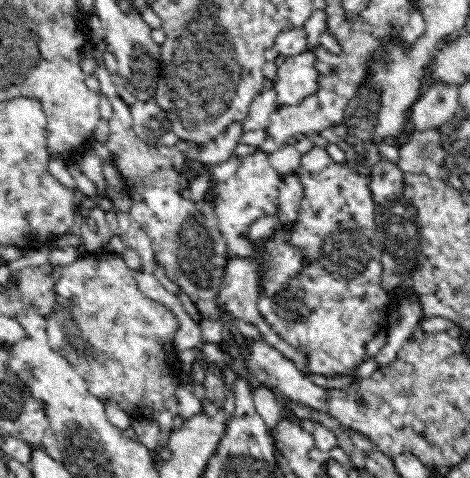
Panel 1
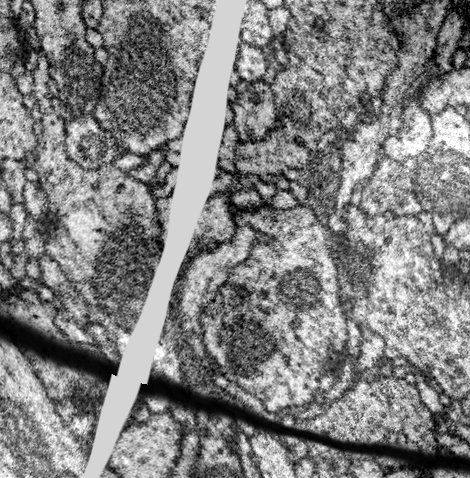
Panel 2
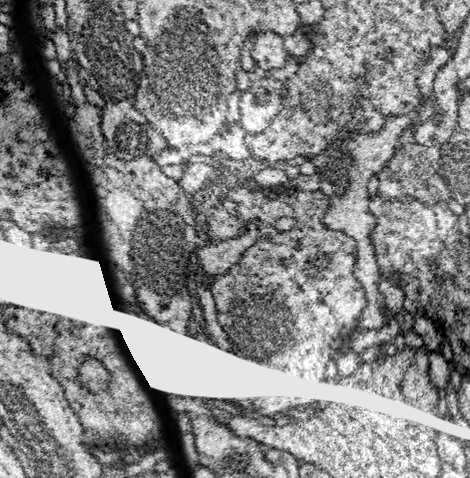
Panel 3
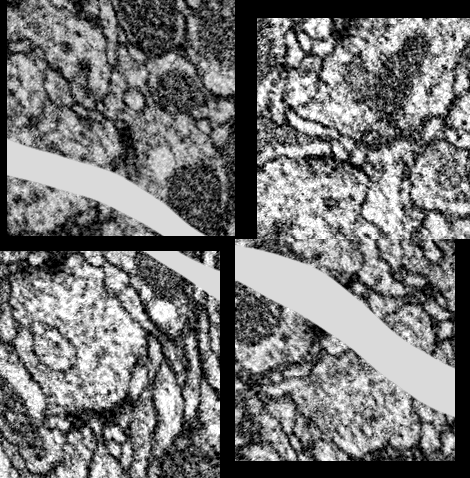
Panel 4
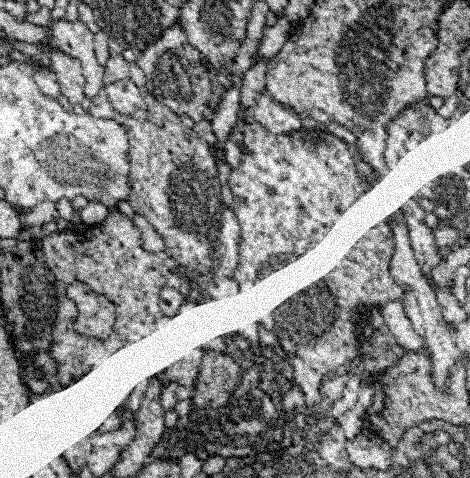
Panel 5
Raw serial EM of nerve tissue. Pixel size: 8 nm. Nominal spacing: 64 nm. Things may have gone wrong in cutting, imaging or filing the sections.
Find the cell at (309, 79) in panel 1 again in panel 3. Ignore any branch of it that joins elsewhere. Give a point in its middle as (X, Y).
(259, 106)

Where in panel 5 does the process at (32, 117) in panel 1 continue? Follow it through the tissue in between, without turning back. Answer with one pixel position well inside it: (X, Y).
(13, 118)

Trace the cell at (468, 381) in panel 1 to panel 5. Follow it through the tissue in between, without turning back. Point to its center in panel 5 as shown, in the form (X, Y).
(404, 397)

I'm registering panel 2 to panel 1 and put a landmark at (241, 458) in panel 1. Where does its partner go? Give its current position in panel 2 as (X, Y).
(214, 458)

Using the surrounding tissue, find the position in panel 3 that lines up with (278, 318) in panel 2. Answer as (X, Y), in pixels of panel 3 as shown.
(293, 297)

